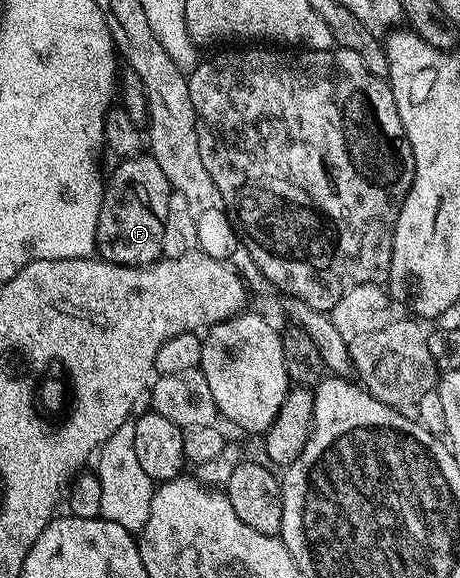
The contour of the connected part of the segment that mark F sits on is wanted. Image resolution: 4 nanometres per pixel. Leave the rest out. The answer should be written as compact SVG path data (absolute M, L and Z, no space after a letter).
M152 155L127 157L116 162L113 174L108 174L105 194L101 196L99 219L95 223L97 244L95 253L102 261L110 261L116 265L136 265L144 267L163 257L163 223L167 219L167 203L169 202L169 180L163 175L159 163L155 163Z

